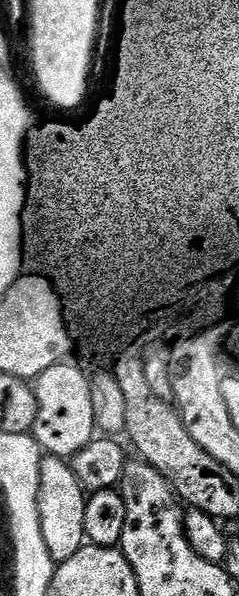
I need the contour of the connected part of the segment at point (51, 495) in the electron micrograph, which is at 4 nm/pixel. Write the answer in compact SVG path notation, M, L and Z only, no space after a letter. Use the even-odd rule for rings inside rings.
M48 455L40 460L40 496L38 513L42 525L42 537L50 553L53 564L64 563L85 545L86 529L86 492L72 472L71 466L61 456Z

